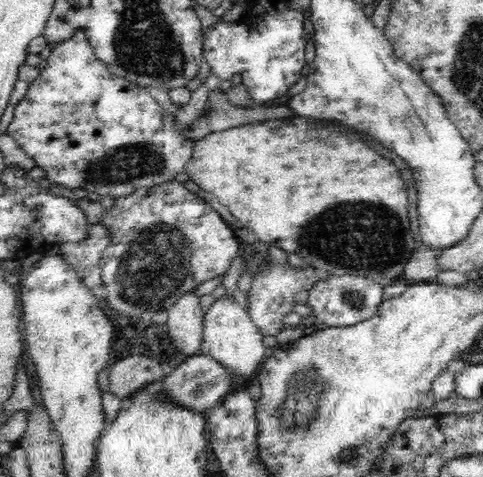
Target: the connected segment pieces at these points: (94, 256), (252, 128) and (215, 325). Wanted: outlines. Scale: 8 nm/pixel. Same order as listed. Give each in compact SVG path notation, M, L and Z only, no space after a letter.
M101 223L89 226L87 237L77 243L58 244L60 254L92 291L101 283L101 252L108 246L108 230Z
M286 118L286 120L263 120L229 128L220 132L211 132L206 136L195 140L191 157L185 164L183 170L188 174L189 180L195 182L206 192L212 192L232 214L234 218L238 218L238 222L242 222L240 227L246 226L250 228L255 238L260 242L266 242L285 250L287 253L298 254L305 262L308 262L321 271L322 275L335 274L336 276L344 276L344 274L365 276L382 284L382 278L391 278L397 280L402 278L403 270L410 258L412 258L418 243L414 240L414 232L410 230L410 218L408 218L408 194L406 194L405 181L400 177L400 170L388 162L386 158L378 156L376 150L372 150L370 146L366 146L364 140L360 140L356 133L336 132L334 128L326 126L320 120L312 120L312 118Z
M225 295L212 304L203 320L203 340L199 354L216 360L236 380L248 380L259 372L270 350L264 345L263 335L252 322L248 310Z

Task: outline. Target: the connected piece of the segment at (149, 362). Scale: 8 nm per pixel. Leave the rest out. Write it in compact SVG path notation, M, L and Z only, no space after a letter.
M128 356L110 366L109 391L120 399L136 395L140 388L162 380L162 366L146 356Z

